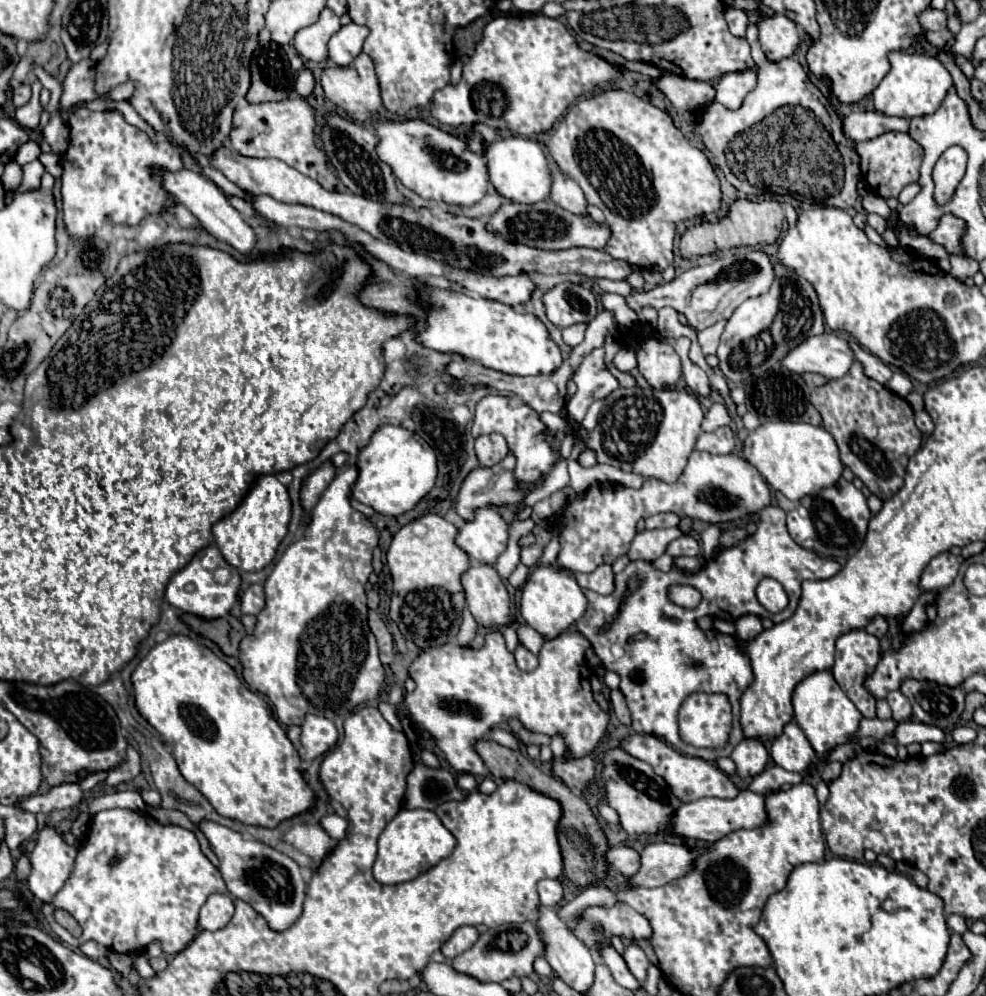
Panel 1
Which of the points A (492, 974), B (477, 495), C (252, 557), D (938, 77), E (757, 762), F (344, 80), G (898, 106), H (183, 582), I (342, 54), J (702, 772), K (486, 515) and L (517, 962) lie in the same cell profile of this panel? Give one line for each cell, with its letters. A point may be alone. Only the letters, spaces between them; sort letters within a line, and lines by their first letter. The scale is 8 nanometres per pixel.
A L
B
C
D G
E
F
H
I
J
K

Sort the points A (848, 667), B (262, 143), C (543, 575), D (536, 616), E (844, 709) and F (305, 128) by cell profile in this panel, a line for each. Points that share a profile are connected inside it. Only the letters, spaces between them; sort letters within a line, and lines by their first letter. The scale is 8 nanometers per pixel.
A
B F
C D
E

